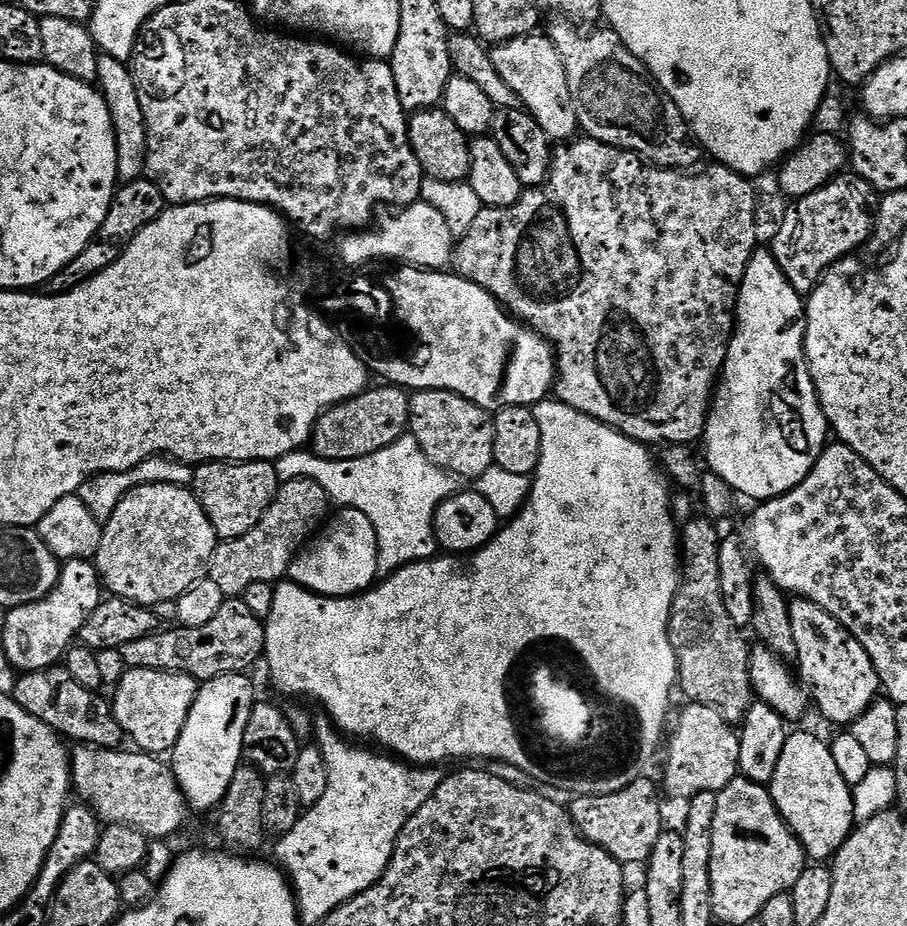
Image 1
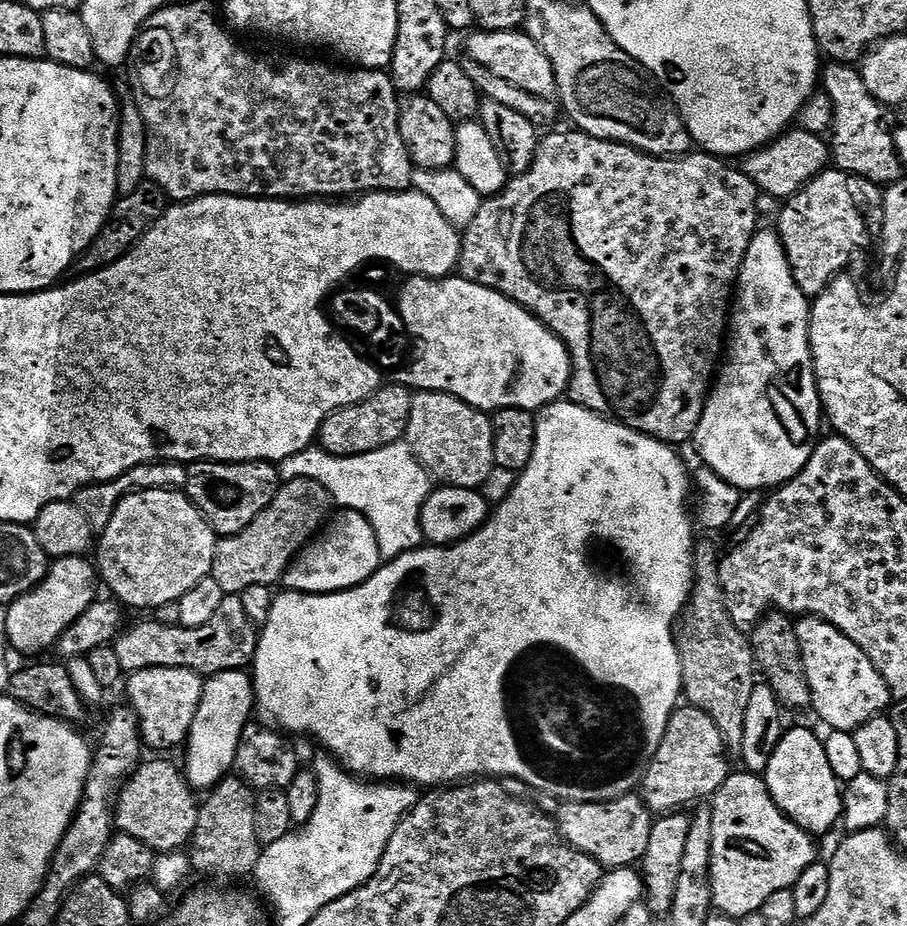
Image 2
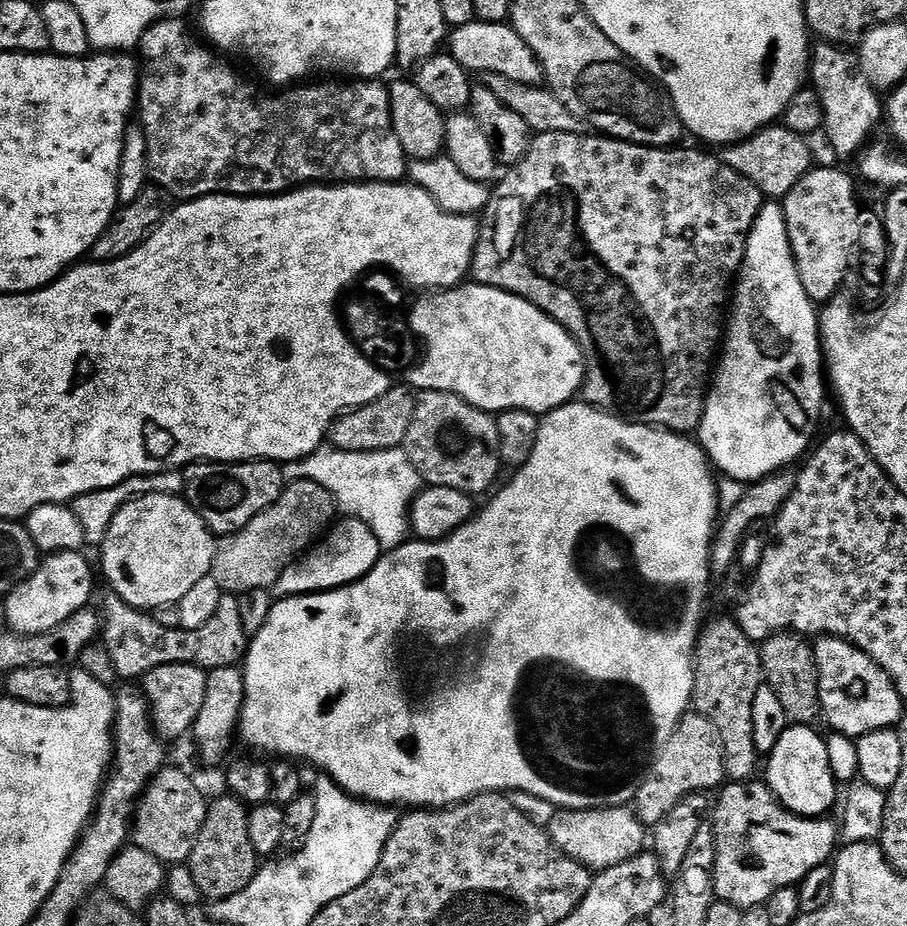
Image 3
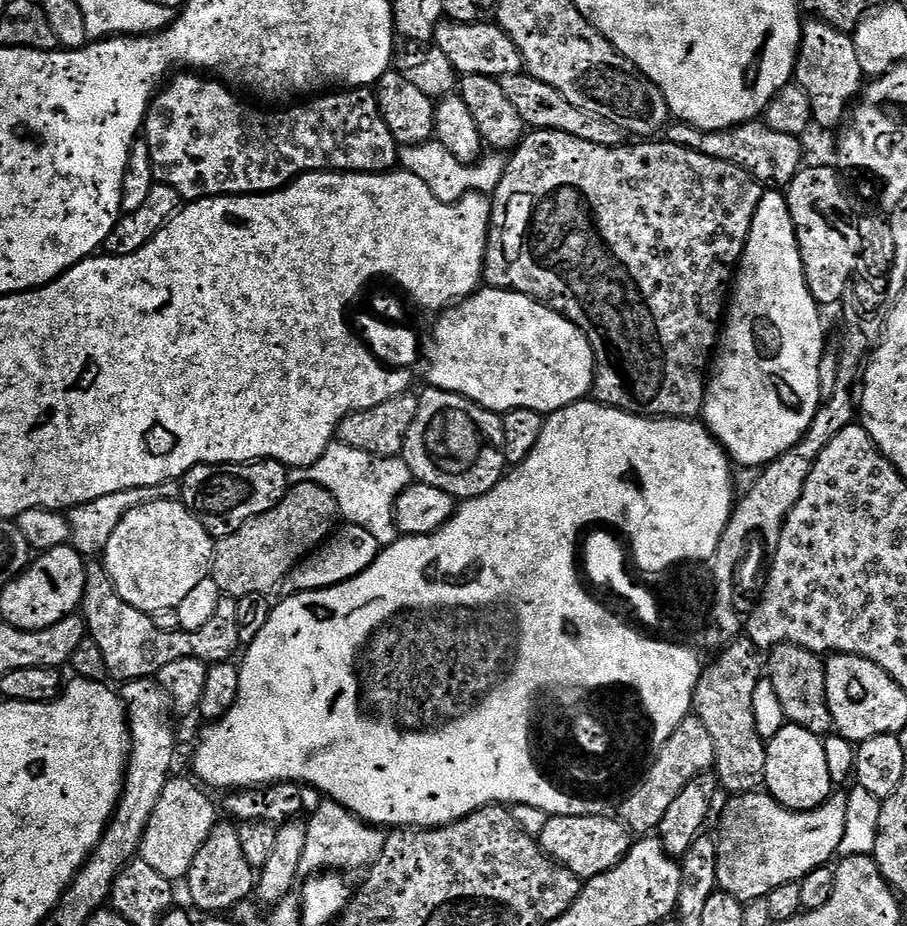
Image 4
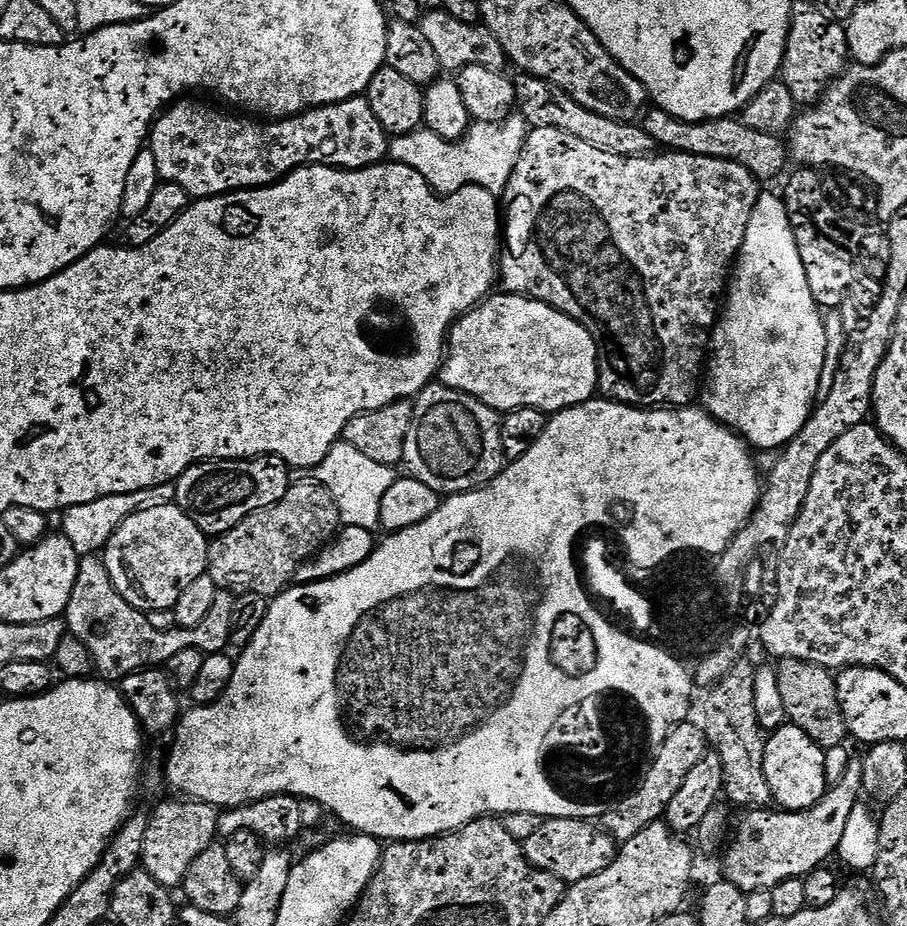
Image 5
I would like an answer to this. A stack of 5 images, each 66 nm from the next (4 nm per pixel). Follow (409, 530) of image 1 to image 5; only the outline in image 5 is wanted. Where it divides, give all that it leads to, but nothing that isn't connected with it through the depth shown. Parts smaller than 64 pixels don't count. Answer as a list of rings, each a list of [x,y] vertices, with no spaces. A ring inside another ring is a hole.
[[[337,442],[322,458],[322,462],[314,469],[314,480],[327,490],[338,506],[340,523],[344,526],[358,526],[362,530],[375,533],[380,528],[380,511],[382,498],[386,498],[386,490],[394,486],[398,479],[397,469],[391,464],[373,462],[366,454],[354,450],[354,446]]]

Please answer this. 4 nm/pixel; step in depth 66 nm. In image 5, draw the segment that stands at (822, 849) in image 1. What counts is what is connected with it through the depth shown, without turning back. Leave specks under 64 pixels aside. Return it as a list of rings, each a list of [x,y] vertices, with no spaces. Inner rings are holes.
[[[785,723],[783,728],[777,728],[767,737],[764,745],[766,782],[770,782],[773,801],[781,809],[792,813],[802,812],[823,799],[829,787],[824,773],[824,754],[825,749],[817,746],[805,732],[790,723]]]

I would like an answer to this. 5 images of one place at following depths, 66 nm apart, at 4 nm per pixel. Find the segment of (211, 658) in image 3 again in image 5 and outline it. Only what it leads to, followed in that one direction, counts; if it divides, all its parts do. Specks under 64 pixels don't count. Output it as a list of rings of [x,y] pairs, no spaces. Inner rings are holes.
[[[99,555],[81,556],[78,578],[74,578],[74,590],[64,611],[67,631],[86,650],[92,659],[92,667],[105,681],[119,682],[144,668],[167,666],[170,658],[183,652],[198,650],[205,656],[223,652],[232,640],[232,623],[236,620],[237,597],[231,592],[217,591],[210,614],[198,622],[196,628],[173,627],[173,632],[163,632],[151,624],[149,617],[139,608],[130,606],[122,594],[116,592],[110,574]]]

